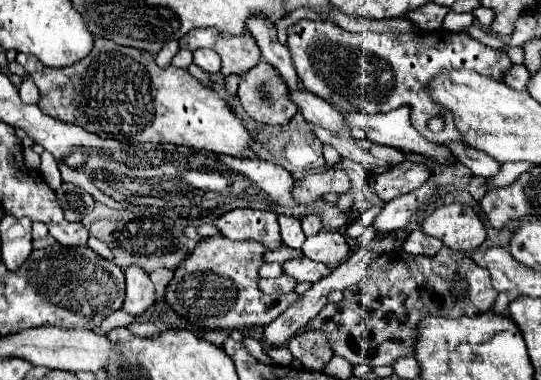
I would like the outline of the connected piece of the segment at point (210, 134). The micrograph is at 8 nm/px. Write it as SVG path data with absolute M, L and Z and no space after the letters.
M94 38L92 52L68 68L44 68L32 54L18 54L16 62L32 74L40 90L38 106L44 114L84 126L94 134L102 134L102 138L116 138L128 144L184 144L238 158L252 146L250 132L214 90L204 88L188 70L160 68L154 56L144 50Z

